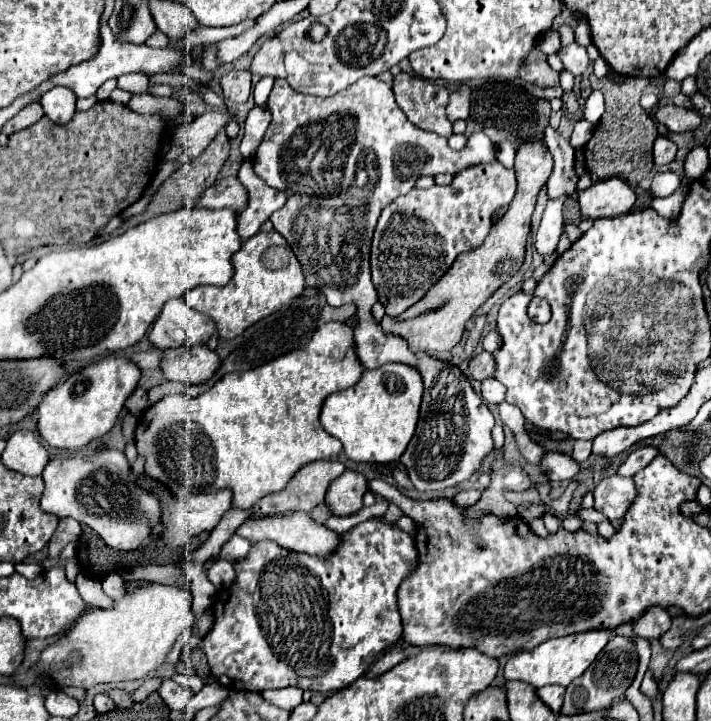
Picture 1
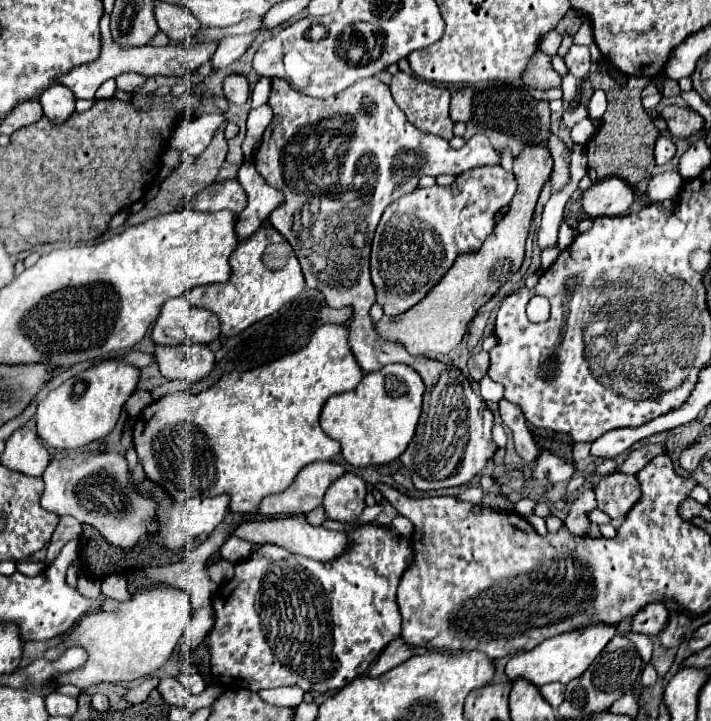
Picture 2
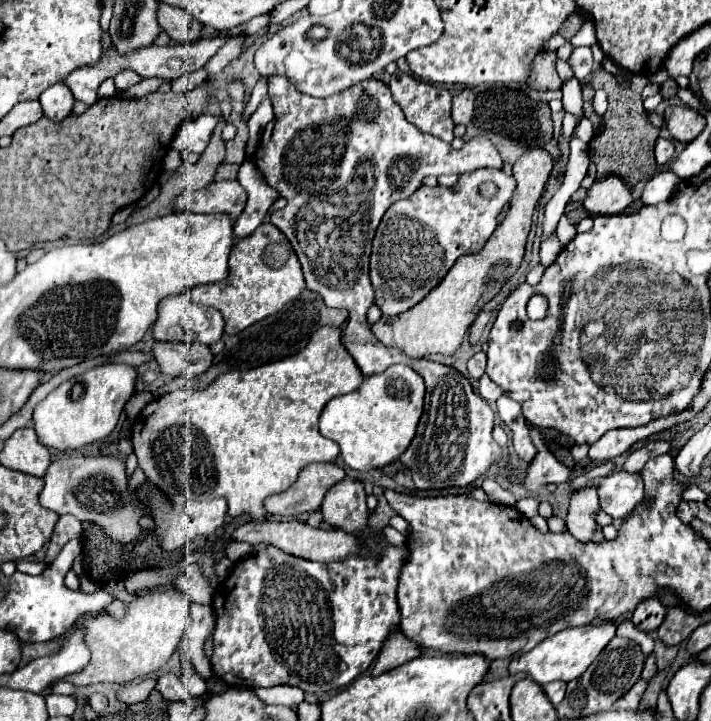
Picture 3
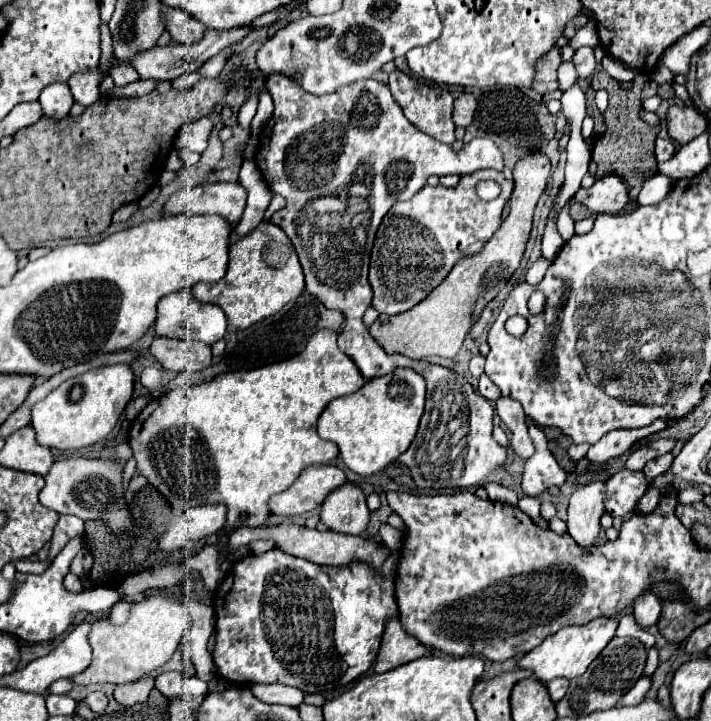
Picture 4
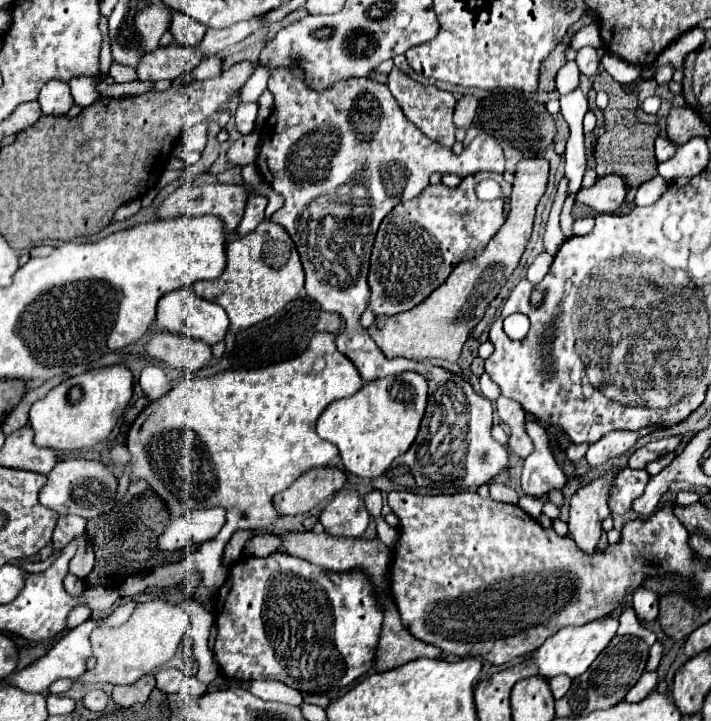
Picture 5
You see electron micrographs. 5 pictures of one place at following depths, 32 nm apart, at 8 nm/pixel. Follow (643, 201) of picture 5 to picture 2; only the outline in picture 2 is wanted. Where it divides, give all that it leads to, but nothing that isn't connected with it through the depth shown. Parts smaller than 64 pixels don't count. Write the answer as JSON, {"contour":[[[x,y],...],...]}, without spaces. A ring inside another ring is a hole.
{"contour":[[[662,172],[650,180],[646,194],[648,194],[650,202],[660,202],[660,200],[676,196],[682,188],[682,182],[684,182],[682,176],[676,172]]]}

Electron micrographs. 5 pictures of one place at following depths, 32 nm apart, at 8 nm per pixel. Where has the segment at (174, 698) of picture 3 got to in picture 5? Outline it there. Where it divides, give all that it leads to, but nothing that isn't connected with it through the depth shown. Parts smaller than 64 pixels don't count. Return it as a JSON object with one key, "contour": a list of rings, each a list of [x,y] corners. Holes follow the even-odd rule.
{"contour":[[[160,670],[156,674],[156,688],[160,688],[164,694],[178,694],[184,678],[186,674],[182,670]]]}

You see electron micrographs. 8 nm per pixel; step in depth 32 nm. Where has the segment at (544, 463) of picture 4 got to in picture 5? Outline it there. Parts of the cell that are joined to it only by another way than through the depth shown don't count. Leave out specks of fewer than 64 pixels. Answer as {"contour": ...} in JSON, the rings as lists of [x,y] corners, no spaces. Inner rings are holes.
{"contour":[[[530,420],[526,422],[526,432],[534,442],[534,452],[524,460],[522,490],[536,498],[542,498],[552,488],[562,490],[562,486],[566,484],[566,476],[548,448],[548,436],[544,428]]]}

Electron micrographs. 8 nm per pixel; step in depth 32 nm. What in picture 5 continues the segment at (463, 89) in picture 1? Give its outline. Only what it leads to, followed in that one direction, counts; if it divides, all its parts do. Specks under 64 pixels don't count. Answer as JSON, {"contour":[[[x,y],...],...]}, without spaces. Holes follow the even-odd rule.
{"contour":[[[462,96],[456,102],[454,108],[454,124],[456,128],[468,128],[476,116],[476,108],[478,108],[478,100],[474,96]]]}

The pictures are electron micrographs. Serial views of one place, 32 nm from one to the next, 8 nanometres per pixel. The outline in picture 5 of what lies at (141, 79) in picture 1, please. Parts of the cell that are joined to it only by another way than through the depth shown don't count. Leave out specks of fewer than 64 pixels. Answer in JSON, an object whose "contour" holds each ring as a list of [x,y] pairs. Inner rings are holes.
{"contour":[[[112,64],[110,66],[110,72],[108,72],[112,78],[114,78],[114,82],[118,82],[118,84],[122,84],[122,82],[132,82],[132,80],[136,80],[138,76],[136,76],[136,68],[132,68],[132,66],[122,66],[122,64]]]}

